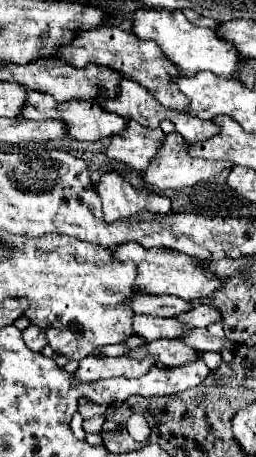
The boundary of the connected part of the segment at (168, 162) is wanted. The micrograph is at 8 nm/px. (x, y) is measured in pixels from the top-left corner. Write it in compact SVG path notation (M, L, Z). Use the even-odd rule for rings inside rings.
M171 132L165 138L163 148L159 148L155 160L151 160L149 168L145 170L143 180L159 190L187 188L203 180L207 182L219 176L223 170L233 168L233 162L193 158L187 154L185 144L187 142L177 132Z

